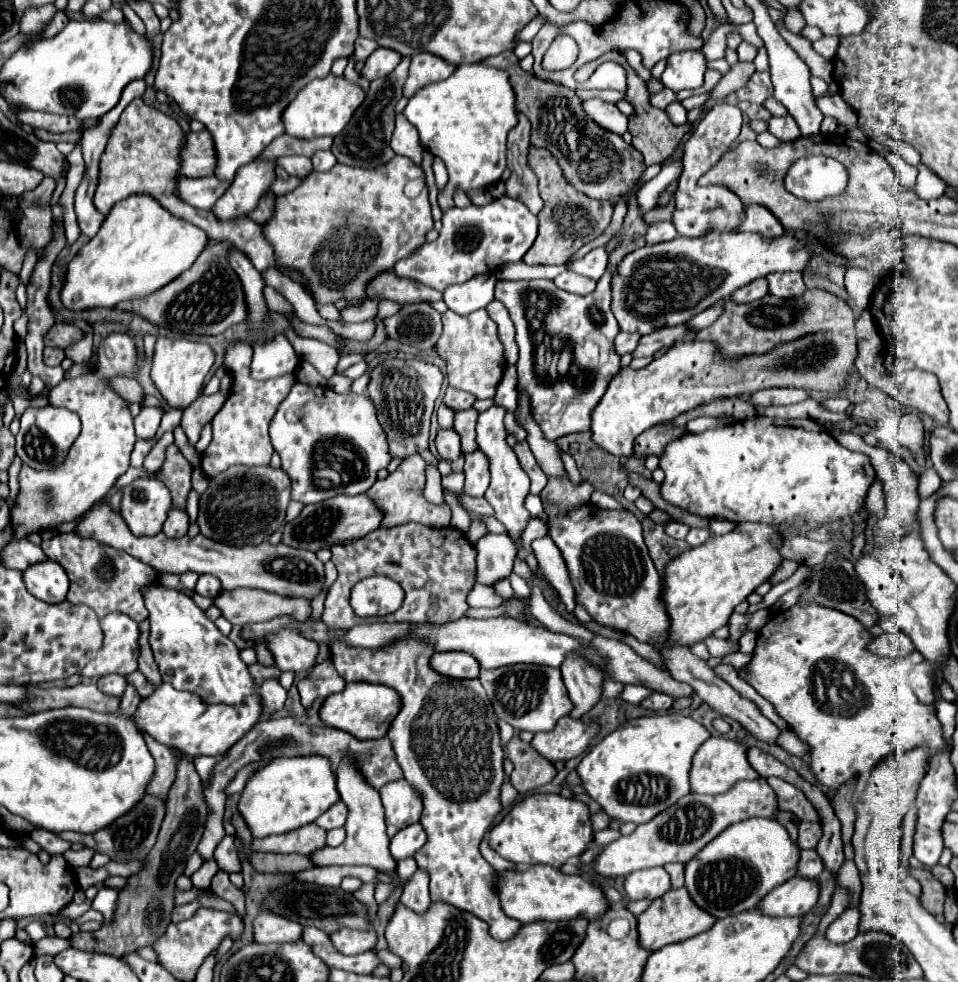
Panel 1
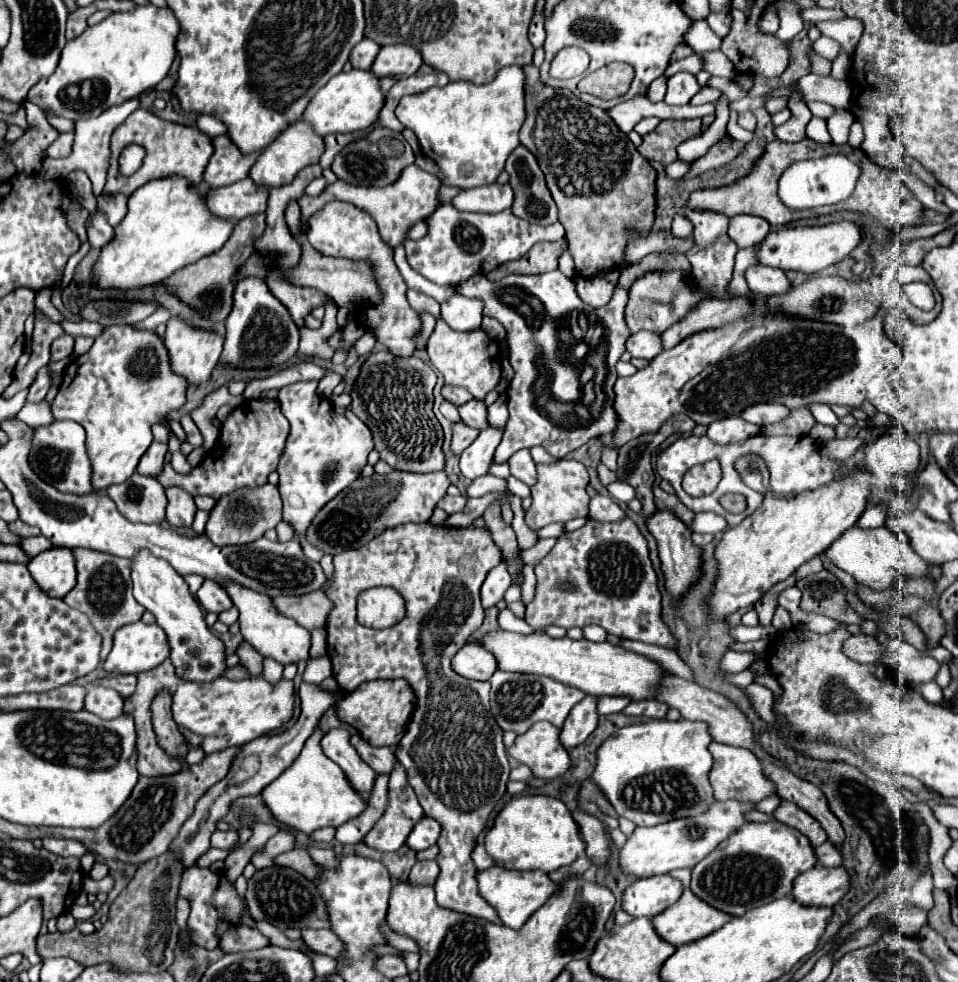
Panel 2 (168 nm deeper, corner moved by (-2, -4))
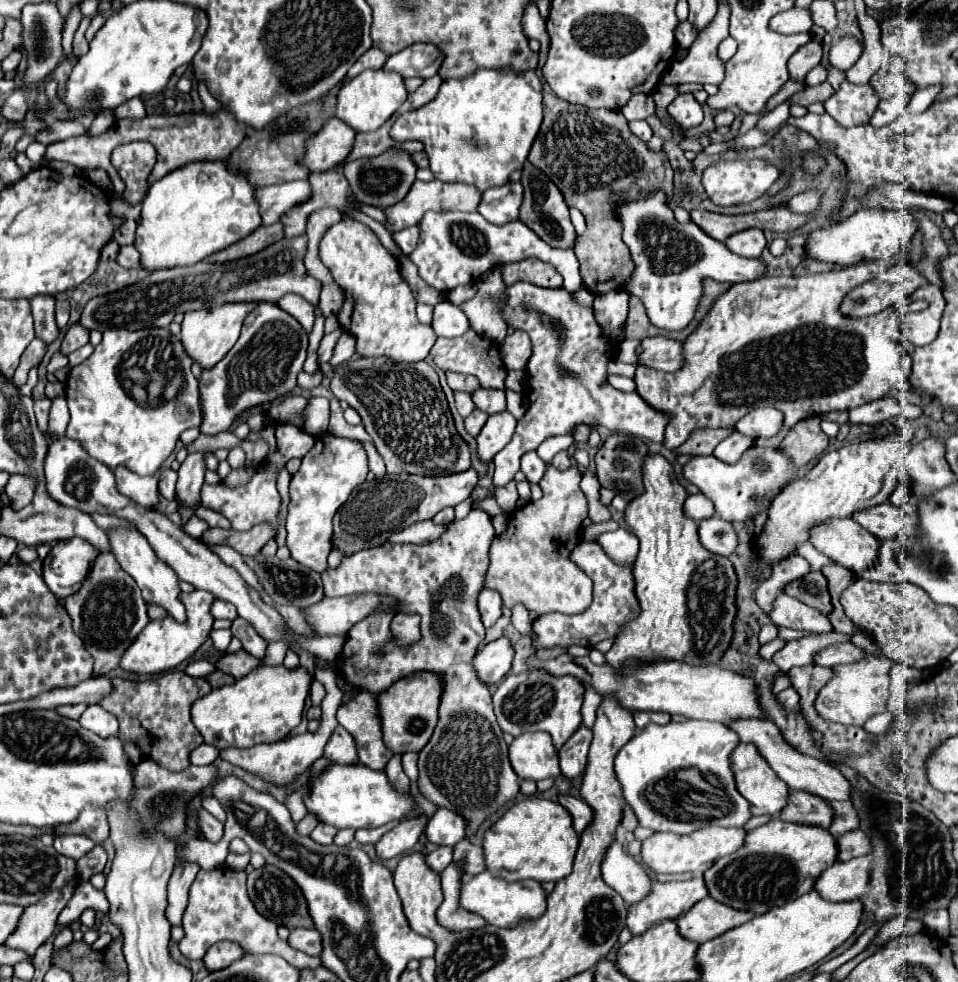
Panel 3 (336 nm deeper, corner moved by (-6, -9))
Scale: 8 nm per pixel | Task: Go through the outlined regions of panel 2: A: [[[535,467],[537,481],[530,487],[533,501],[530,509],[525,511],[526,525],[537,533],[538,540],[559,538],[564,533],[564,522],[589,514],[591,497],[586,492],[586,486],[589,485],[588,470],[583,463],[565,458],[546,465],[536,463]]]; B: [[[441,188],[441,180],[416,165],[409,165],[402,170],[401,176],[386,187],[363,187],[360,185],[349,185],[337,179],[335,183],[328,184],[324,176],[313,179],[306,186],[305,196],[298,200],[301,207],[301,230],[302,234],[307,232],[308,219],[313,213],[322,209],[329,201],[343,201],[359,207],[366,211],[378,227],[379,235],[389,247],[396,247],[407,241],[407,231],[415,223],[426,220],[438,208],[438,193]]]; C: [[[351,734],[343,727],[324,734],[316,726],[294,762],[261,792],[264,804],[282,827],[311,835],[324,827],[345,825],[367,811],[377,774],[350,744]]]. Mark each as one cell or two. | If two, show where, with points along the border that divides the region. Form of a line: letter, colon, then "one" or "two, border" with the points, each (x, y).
A: two, border (563, 522), (552, 522), (536, 532)
B: two, border (328, 184), (317, 196), (305, 194)
C: two, border (325, 734), (319, 741), (319, 747), (343, 770), (349, 782), (367, 801)

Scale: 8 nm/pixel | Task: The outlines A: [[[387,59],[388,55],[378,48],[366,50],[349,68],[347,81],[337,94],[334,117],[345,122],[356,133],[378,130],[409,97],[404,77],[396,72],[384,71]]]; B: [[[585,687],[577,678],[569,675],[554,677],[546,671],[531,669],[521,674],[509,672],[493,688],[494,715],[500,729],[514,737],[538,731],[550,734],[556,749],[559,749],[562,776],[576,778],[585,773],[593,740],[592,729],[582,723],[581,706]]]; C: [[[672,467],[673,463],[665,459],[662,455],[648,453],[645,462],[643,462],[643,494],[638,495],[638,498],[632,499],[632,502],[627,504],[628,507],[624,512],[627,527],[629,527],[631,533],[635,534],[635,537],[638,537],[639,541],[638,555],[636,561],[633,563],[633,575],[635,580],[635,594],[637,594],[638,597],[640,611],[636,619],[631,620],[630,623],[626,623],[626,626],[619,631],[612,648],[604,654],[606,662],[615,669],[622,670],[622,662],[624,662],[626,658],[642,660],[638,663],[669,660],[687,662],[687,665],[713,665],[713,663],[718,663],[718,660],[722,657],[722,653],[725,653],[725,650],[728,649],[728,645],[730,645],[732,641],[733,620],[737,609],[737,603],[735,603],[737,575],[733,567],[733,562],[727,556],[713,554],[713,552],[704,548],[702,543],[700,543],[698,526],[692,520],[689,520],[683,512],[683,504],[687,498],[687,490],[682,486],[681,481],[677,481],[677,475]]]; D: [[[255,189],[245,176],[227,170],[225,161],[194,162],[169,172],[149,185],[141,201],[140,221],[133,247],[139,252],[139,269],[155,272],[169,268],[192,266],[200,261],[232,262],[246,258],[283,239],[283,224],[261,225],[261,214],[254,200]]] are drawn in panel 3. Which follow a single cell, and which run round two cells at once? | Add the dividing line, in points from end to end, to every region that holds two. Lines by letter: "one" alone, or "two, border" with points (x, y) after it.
A: two, border (382, 69), (368, 68), (347, 79)
B: two, border (582, 723), (571, 736), (558, 748)
C: one
D: two, border (260, 226), (231, 245), (211, 253), (205, 260)

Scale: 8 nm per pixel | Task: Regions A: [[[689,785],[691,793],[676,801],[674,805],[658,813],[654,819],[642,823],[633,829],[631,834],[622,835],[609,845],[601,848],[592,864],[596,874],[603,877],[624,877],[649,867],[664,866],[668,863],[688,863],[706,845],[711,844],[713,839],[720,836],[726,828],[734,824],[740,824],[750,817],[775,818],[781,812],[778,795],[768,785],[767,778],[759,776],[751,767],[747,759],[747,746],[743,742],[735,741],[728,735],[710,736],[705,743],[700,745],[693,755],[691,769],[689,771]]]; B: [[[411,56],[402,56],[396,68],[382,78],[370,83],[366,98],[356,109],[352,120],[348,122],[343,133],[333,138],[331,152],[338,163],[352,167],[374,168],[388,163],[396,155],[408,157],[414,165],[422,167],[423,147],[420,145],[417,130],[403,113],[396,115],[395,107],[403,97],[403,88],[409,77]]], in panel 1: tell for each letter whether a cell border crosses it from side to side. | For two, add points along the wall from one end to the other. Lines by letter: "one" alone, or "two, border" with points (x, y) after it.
A: two, border (759, 776), (740, 780), (727, 791), (718, 794), (691, 793)
B: two, border (395, 114), (390, 145), (396, 154)

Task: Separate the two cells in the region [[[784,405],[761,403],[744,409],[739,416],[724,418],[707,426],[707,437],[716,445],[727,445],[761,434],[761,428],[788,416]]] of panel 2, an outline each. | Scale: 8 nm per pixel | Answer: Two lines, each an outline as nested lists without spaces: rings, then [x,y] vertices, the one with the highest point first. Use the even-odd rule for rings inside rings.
[[[761,403],[744,409],[739,416],[744,419],[744,421],[763,428],[763,426],[778,424],[779,421],[785,419],[789,413],[790,410],[784,405]]]
[[[740,416],[724,418],[707,426],[707,437],[716,445],[727,445],[761,434],[761,427]]]

